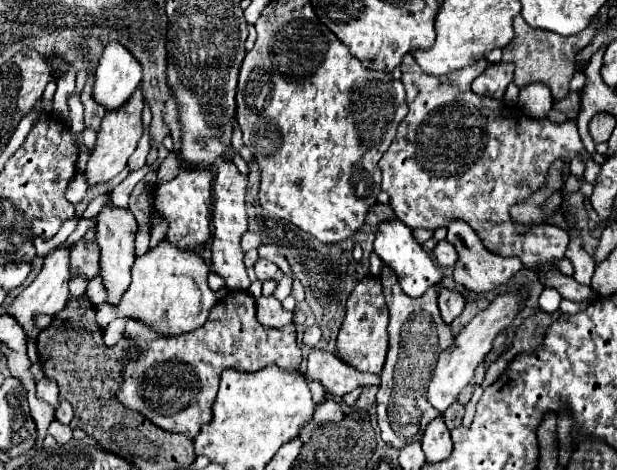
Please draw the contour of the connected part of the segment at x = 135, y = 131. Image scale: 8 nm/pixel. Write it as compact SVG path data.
M137 89L131 99L117 111L113 113L107 113L101 121L101 129L97 133L97 141L95 141L95 147L89 155L89 161L87 161L87 169L85 169L85 179L87 179L87 185L93 187L97 183L107 183L111 181L113 177L117 177L125 165L127 165L127 159L133 155L141 135L143 135L143 123L141 123L141 111L143 111L143 93L141 89Z

